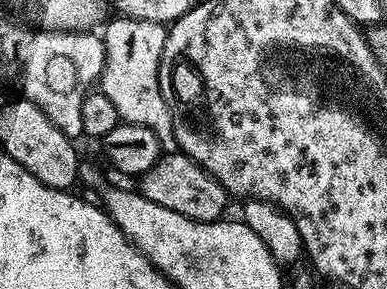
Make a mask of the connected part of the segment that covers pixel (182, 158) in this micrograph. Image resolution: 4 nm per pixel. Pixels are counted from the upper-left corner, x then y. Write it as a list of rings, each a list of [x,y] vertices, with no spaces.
[[[171,152],[160,159],[147,174],[142,175],[141,194],[149,201],[159,204],[183,217],[199,222],[218,222],[227,210],[227,189],[208,170],[203,170],[195,161],[182,152]]]

